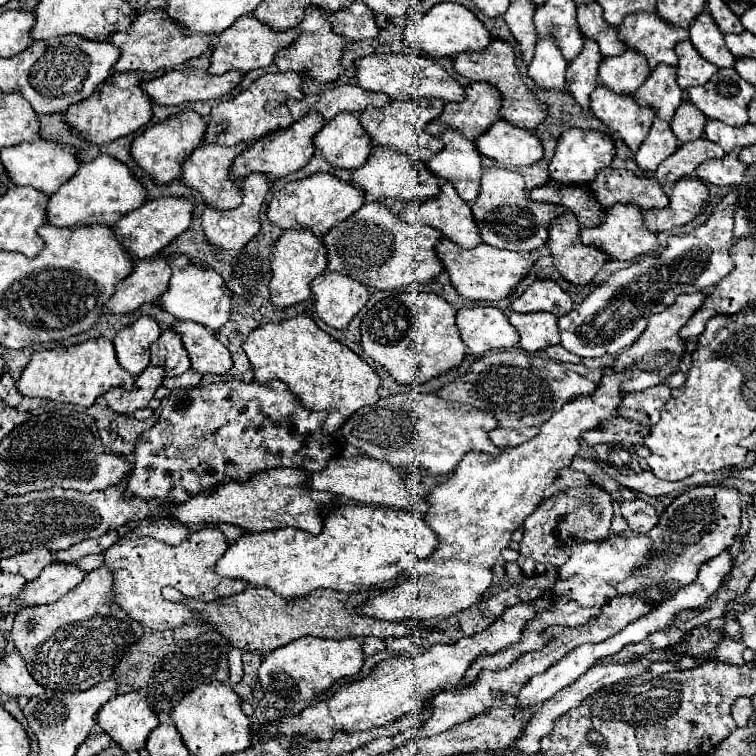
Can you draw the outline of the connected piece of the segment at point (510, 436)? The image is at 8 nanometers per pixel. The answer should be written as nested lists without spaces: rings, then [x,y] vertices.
[[[527,427],[527,429],[493,429],[489,433],[491,441],[497,447],[505,447],[505,445],[521,445],[525,441],[529,441],[531,437],[535,437],[539,433],[539,427]]]

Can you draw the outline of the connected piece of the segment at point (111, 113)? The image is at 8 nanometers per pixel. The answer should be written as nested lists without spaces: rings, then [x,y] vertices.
[[[137,71],[113,73],[101,87],[95,89],[95,93],[89,99],[75,103],[71,105],[71,109],[67,109],[67,123],[97,145],[105,145],[113,139],[119,139],[137,131],[139,127],[147,125],[153,115],[151,99],[141,89],[141,83],[143,81],[139,79]]]

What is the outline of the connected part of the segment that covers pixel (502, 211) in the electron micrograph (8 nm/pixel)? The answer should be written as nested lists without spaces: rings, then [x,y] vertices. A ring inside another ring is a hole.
[[[489,167],[483,171],[481,193],[475,199],[471,209],[481,229],[481,239],[487,245],[493,245],[499,249],[511,249],[519,253],[543,247],[549,237],[551,221],[565,211],[563,205],[529,199],[523,185],[523,177],[517,171],[499,169],[499,167]]]

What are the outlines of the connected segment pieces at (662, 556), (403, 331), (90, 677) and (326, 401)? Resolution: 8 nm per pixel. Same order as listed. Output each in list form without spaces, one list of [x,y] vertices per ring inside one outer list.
[[[695,487],[689,489],[687,493],[679,495],[673,499],[673,503],[659,515],[659,523],[649,531],[651,539],[653,539],[653,549],[655,549],[655,559],[651,559],[651,565],[647,565],[647,569],[643,569],[643,573],[635,573],[639,577],[649,577],[649,579],[675,579],[681,585],[689,585],[695,581],[699,567],[709,561],[715,555],[721,555],[723,551],[727,551],[733,541],[739,535],[739,527],[741,527],[741,501],[739,501],[741,493],[735,487]]]
[[[397,293],[375,303],[361,321],[363,351],[381,363],[403,385],[421,385],[453,367],[467,355],[455,325],[455,309],[435,293]]]
[[[103,565],[87,573],[75,591],[55,603],[23,607],[15,613],[11,637],[15,637],[15,647],[39,685],[53,691],[85,691],[111,677],[123,653],[143,637],[143,625],[113,603],[111,593],[113,569]]]
[[[297,315],[281,323],[267,323],[253,329],[243,343],[243,351],[253,365],[257,383],[267,383],[271,379],[285,381],[307,409],[327,411],[323,425],[325,433],[337,431],[351,413],[379,399],[377,389],[381,379],[375,369],[349,347],[321,331],[307,315]]]

